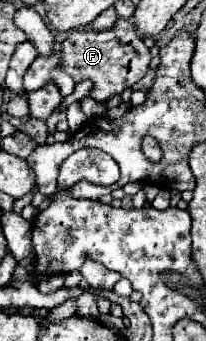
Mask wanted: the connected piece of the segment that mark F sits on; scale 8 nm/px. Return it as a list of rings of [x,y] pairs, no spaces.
[[[117,19],[117,23],[103,33],[85,31],[85,29],[71,31],[69,37],[61,43],[59,71],[71,75],[75,83],[81,83],[85,79],[93,81],[93,89],[89,97],[99,103],[105,103],[113,95],[123,93],[127,87],[137,83],[147,73],[149,63],[151,63],[149,49],[145,47],[143,39],[135,35],[131,23],[133,23],[131,19],[129,21]]]

